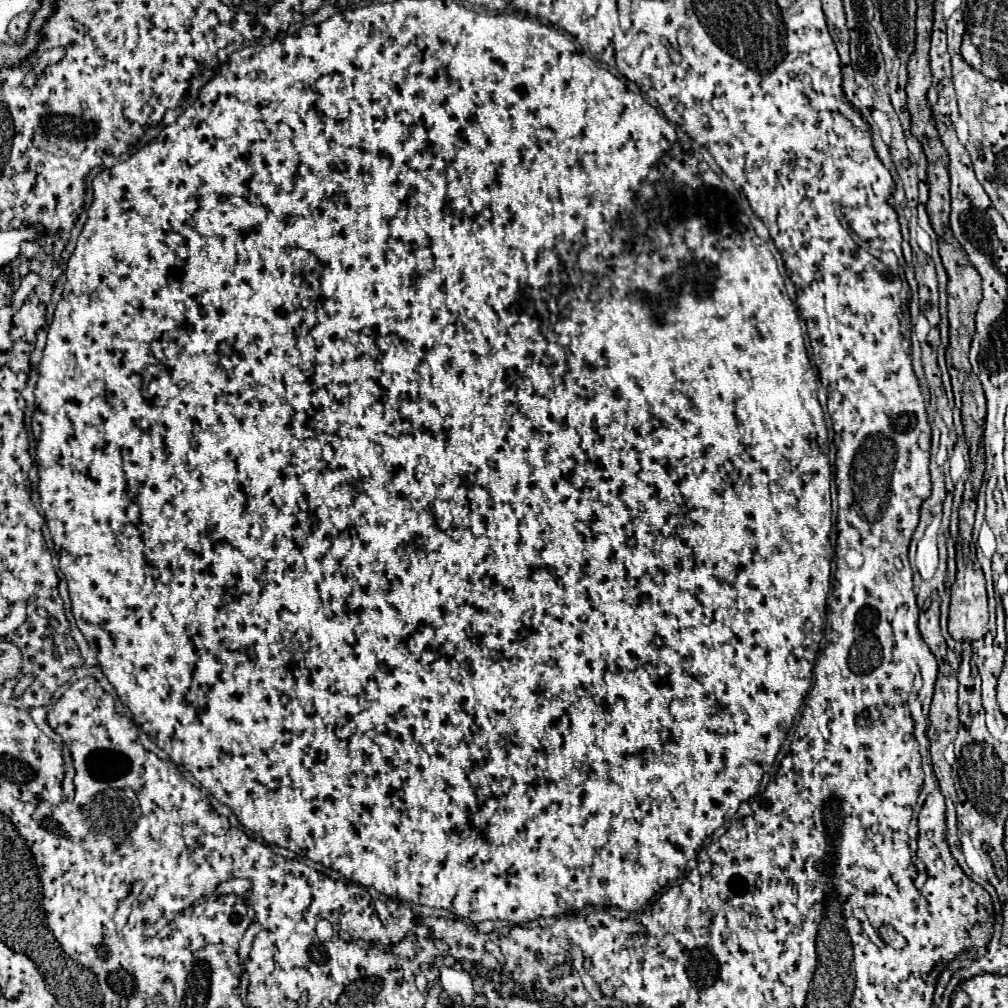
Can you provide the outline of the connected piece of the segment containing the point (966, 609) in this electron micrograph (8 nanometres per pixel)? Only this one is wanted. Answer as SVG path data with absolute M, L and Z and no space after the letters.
M956 574L950 596L948 632L954 640L980 640L988 632L984 574Z

